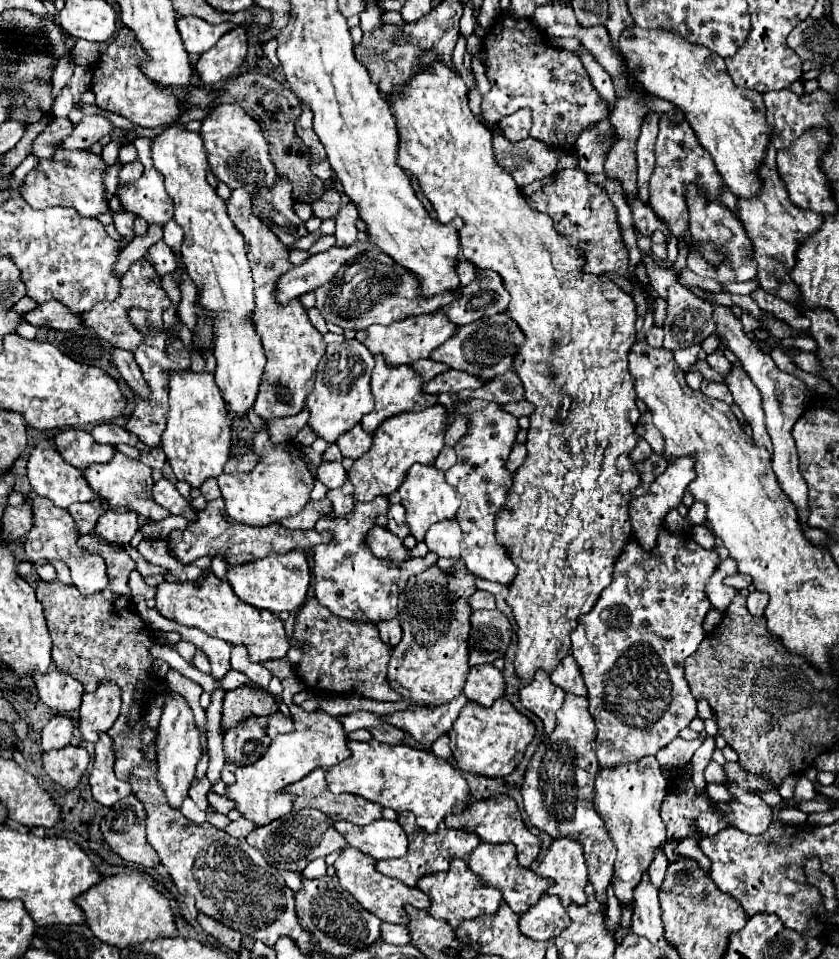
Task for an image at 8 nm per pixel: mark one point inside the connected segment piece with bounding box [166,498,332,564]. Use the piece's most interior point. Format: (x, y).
(212, 534)

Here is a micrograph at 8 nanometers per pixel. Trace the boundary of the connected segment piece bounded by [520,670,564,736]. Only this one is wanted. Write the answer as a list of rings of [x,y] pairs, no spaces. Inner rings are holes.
[[[542,670],[534,674],[534,680],[520,688],[520,702],[526,710],[536,714],[544,724],[544,736],[548,736],[556,726],[556,710],[562,708],[564,690],[550,682],[550,676]]]

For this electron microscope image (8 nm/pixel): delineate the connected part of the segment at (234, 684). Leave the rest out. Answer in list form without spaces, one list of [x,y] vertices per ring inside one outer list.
[[[230,670],[228,676],[224,676],[224,680],[222,680],[222,688],[224,690],[232,690],[232,688],[238,688],[238,686],[244,686],[246,682],[248,682],[248,678],[242,672]]]

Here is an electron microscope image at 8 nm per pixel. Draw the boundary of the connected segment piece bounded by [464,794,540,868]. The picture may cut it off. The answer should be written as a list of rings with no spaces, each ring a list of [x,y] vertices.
[[[496,794],[484,802],[472,802],[468,806],[468,810],[464,812],[464,830],[474,832],[482,842],[490,842],[490,844],[504,844],[504,842],[512,842],[516,846],[516,856],[518,856],[518,864],[528,868],[540,852],[540,840],[528,832],[528,828],[522,822],[520,810],[516,806],[516,802],[506,796],[506,794]]]

